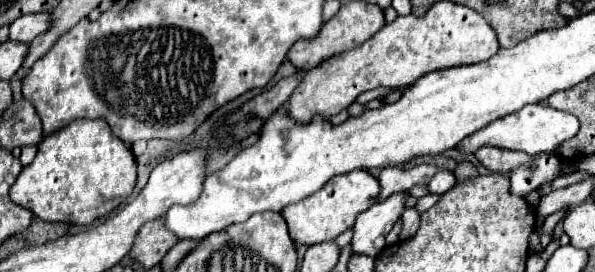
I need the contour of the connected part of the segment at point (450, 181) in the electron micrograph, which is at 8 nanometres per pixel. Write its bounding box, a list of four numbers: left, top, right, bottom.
[428,169,456,195]

